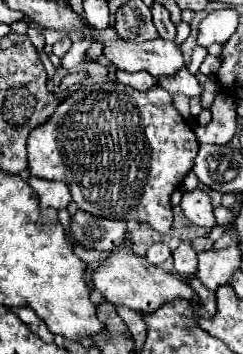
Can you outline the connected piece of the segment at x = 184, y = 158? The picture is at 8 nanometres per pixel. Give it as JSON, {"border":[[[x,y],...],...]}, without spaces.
{"border":[[[105,82],[67,96],[53,118],[31,132],[27,152],[29,172],[65,182],[79,210],[107,220],[139,220],[167,232],[173,222],[169,196],[191,172],[199,142],[165,88],[151,86],[141,92]]]}

